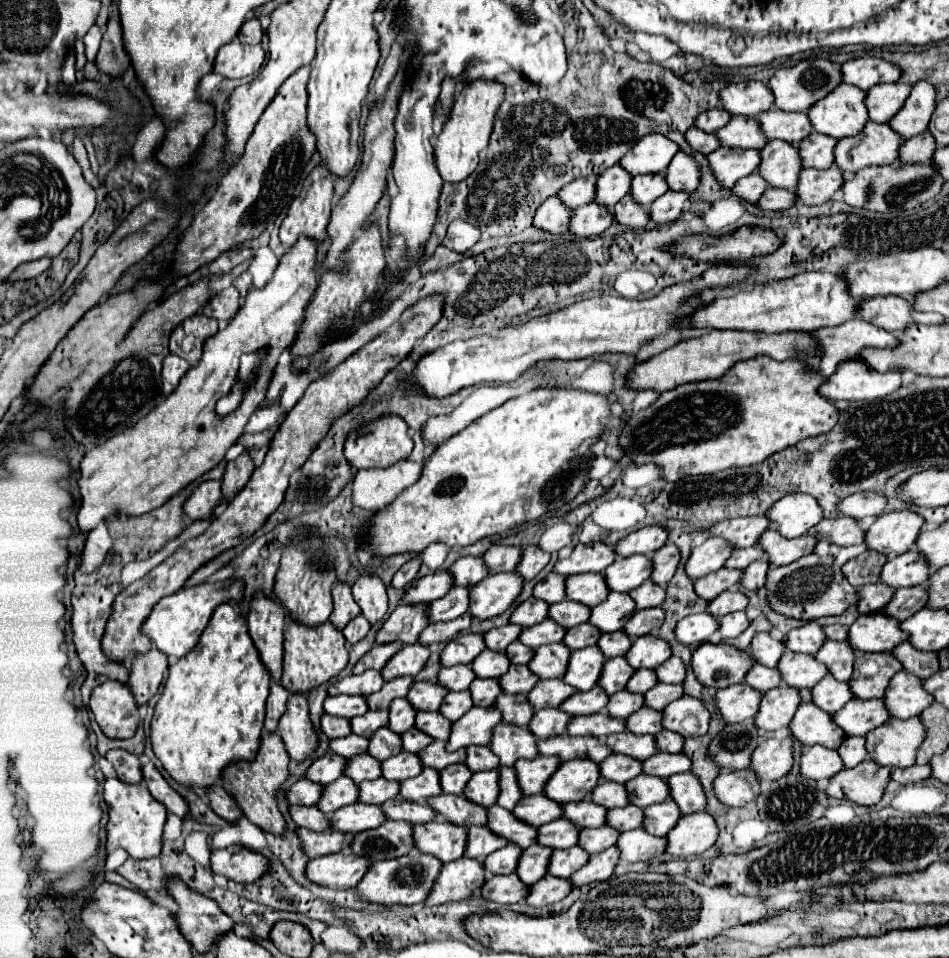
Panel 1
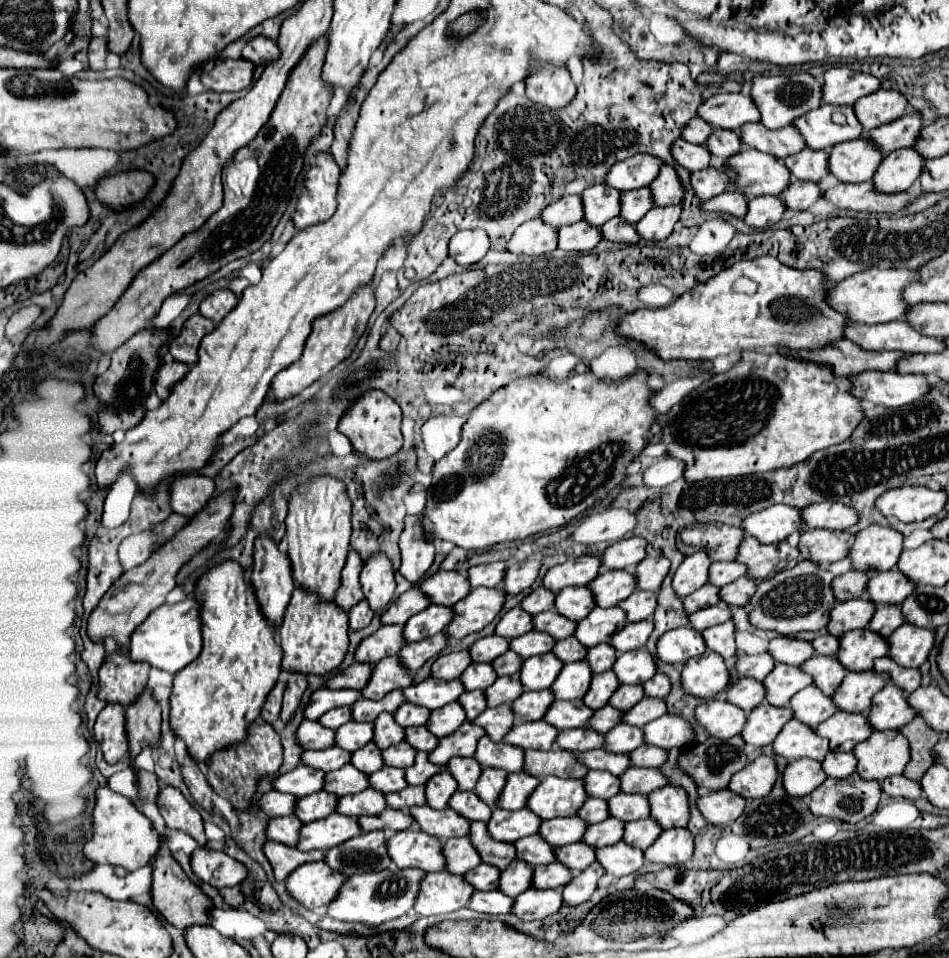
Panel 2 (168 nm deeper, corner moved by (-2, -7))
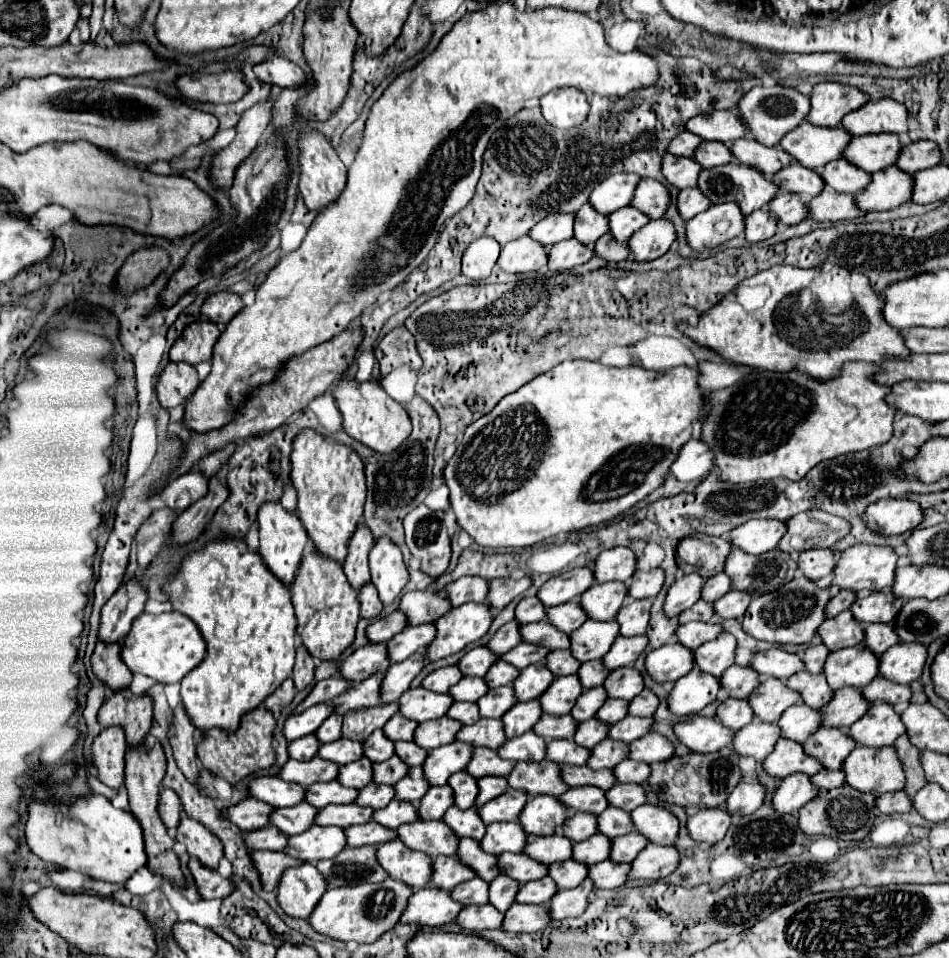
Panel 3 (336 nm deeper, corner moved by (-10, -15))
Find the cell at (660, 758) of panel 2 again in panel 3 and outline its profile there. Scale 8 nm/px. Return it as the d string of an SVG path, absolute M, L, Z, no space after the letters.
M625 759L613 769L613 775L615 775L617 783L645 783L647 775L649 775L649 765L631 763L629 759Z

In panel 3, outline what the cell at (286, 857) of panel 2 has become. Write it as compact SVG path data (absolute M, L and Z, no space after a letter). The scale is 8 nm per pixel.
M251 851L249 855L253 861L253 867L259 873L263 891L275 891L275 883L279 883L279 875L287 867L297 867L301 863L279 851Z

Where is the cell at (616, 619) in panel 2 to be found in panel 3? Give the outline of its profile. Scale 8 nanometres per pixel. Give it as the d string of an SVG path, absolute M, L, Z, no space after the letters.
M585 621L579 629L575 629L571 639L571 655L585 663L591 659L601 659L613 645L619 635L619 625L615 621Z

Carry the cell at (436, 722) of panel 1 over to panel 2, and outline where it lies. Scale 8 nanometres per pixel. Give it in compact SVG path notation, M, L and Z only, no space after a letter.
M425 725L423 727L407 727L405 741L409 741L417 751L431 753L439 745L439 737L435 737Z

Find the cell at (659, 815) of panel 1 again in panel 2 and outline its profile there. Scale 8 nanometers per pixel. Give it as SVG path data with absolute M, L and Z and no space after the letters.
M653 817L637 819L637 821L627 823L627 835L623 837L623 841L633 847L647 849L647 847L651 847L651 843L655 843L655 839L661 833L663 833L663 827Z

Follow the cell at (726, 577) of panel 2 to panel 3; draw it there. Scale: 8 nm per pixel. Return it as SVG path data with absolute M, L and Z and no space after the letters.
M723 573L713 575L711 579L705 581L705 585L701 589L701 599L707 603L713 603L721 595L725 595L729 589L731 589L731 579L727 579L727 575L723 575Z

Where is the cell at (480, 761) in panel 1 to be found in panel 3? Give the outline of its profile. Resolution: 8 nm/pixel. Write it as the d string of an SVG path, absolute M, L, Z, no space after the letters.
M459 771L455 775L451 775L451 779L447 781L447 785L453 789L453 797L455 797L455 805L459 809L469 809L475 805L475 795L479 793L479 789L475 787L475 777L467 775L465 771Z

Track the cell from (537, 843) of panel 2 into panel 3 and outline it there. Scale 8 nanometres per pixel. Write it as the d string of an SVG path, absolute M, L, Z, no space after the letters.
M523 853L499 855L497 867L499 867L499 871L503 871L507 877L515 879L517 883L535 881L535 879L541 879L547 875L547 865L535 863L533 859L527 859L527 855L523 855Z

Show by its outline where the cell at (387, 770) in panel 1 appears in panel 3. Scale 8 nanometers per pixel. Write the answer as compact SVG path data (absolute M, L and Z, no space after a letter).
M369 783L367 787L359 789L359 795L355 799L355 805L361 807L371 807L371 809L383 809L385 805L389 805L389 801L393 799L393 791L387 785L377 785L377 783Z

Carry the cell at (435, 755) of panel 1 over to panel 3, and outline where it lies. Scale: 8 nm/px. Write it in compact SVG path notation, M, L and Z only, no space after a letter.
M411 767L399 783L395 783L395 799L407 801L411 805L417 805L421 795L427 793L427 783L423 783L423 769L421 767Z

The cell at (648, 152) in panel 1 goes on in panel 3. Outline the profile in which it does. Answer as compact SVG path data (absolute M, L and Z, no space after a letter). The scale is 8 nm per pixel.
M629 173L611 175L591 191L589 203L597 213L609 215L609 213L625 207L631 201L635 183L639 183L637 175L629 175Z

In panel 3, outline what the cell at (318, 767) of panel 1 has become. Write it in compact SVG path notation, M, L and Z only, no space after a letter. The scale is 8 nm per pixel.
M255 777L249 783L249 797L269 803L271 807L291 807L303 801L303 789L279 777Z

